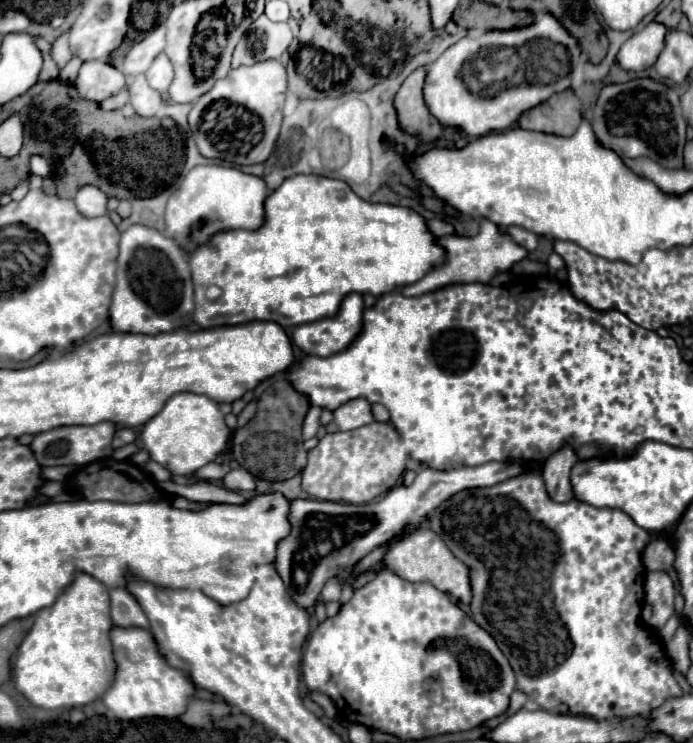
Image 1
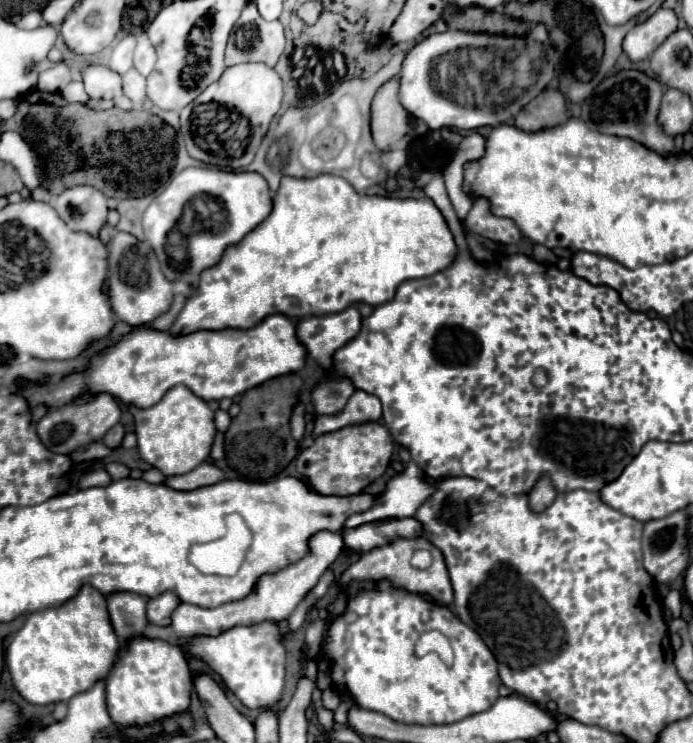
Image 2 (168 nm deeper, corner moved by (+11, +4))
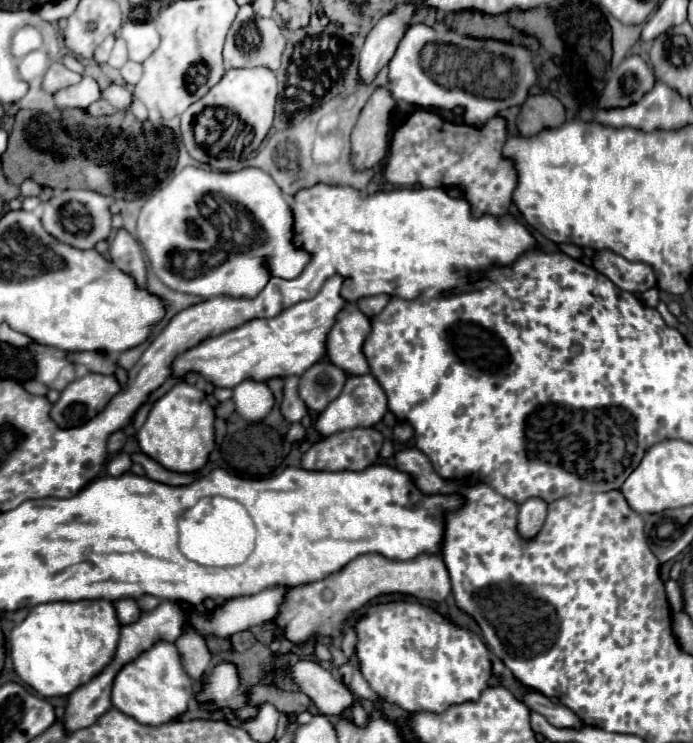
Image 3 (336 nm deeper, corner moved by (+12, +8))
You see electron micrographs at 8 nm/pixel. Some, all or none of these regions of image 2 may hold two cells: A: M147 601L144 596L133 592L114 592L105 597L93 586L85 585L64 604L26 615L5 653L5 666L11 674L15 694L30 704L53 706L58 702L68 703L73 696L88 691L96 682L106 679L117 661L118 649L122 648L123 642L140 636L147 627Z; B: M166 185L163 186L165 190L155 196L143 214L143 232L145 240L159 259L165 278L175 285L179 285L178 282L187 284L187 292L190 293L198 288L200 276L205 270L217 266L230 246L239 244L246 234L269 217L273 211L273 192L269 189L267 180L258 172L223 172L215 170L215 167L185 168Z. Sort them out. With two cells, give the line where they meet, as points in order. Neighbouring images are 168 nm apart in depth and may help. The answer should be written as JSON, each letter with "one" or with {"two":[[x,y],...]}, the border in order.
{"A":{"two":[[106,597],[105,606],[109,615],[109,623],[114,632],[123,641]]},"B":"one"}

